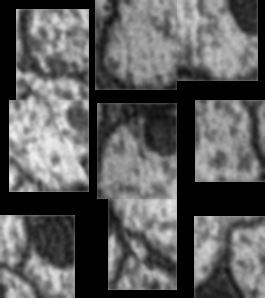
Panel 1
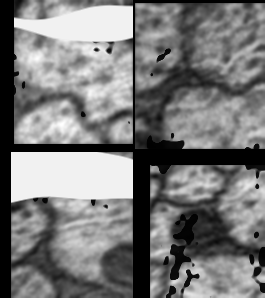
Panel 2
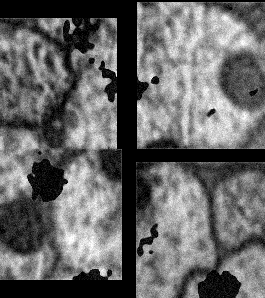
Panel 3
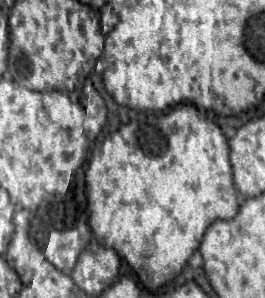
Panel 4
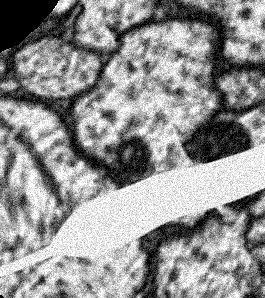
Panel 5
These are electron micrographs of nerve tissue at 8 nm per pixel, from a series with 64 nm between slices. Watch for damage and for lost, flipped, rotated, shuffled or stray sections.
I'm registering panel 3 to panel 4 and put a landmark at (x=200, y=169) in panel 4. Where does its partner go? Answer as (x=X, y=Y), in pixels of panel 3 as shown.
(x=180, y=220)

